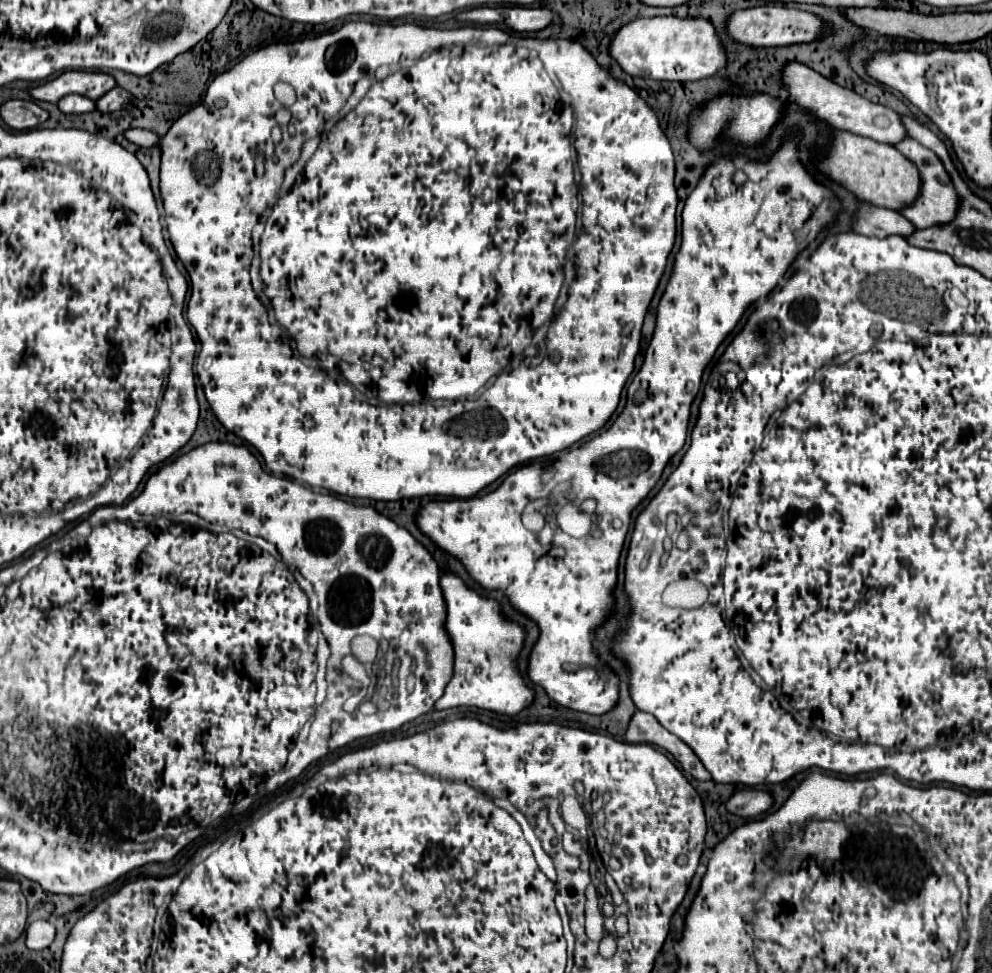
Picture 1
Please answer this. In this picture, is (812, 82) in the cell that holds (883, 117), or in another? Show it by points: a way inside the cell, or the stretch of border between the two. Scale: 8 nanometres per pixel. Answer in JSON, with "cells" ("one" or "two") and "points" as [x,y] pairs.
{"cells":"one","points":[[847,109]]}

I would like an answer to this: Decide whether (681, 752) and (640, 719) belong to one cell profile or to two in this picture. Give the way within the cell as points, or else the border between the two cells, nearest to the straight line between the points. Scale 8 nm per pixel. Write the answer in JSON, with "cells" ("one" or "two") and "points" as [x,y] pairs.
{"cells":"one","points":[[659,736]]}

